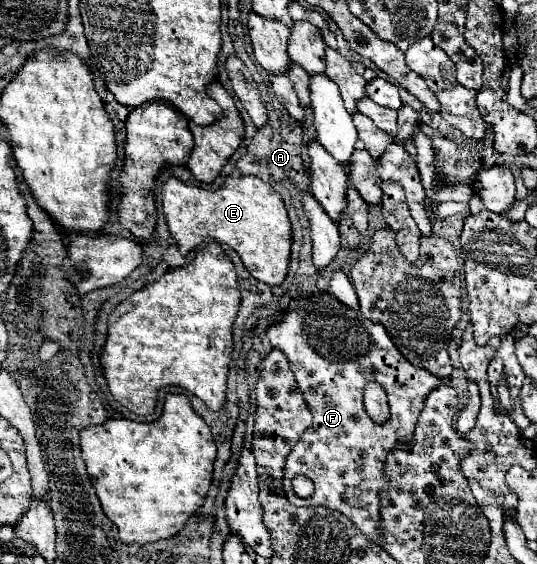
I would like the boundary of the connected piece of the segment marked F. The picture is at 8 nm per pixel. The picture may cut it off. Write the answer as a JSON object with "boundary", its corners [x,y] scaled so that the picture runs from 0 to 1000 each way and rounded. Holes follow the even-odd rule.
{"boundary":[[[585,520],[570,530],[551,530],[540,537],[540,544],[529,551],[529,566],[499,580],[499,601],[510,619],[521,619],[540,644],[540,654],[547,661],[547,672],[566,700],[566,711],[574,715],[574,725],[581,732],[581,754],[562,768],[559,782],[544,796],[544,803],[533,814],[529,828],[529,874],[536,888],[551,899],[615,899],[655,920],[655,927],[682,945],[700,966],[711,970],[715,956],[704,945],[704,874],[708,867],[723,863],[723,849],[715,846],[715,817],[723,800],[741,785],[741,782],[760,782],[771,768],[775,743],[786,729],[793,700],[823,679],[804,661],[793,661],[790,654],[771,651],[760,644],[749,626],[734,615],[726,605],[723,590],[715,587],[711,576],[693,573],[674,562],[670,551],[641,544],[626,527],[615,520]],[[685,676],[700,676],[711,683],[711,690],[723,700],[723,718],[726,718],[726,743],[715,754],[696,750],[678,725],[674,704]],[[551,842],[566,842],[585,856],[585,874],[570,885],[555,881],[544,867],[544,849]]]}

